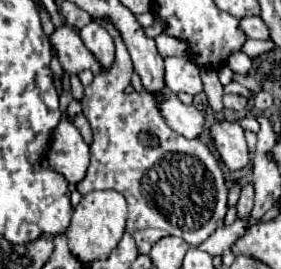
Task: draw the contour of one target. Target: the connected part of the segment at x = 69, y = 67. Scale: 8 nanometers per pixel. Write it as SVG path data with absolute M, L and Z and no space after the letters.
M61 26L51 34L51 44L55 46L57 58L67 74L79 74L83 70L91 70L93 74L101 74L105 68L91 56L85 44L79 38L79 32L69 26Z

